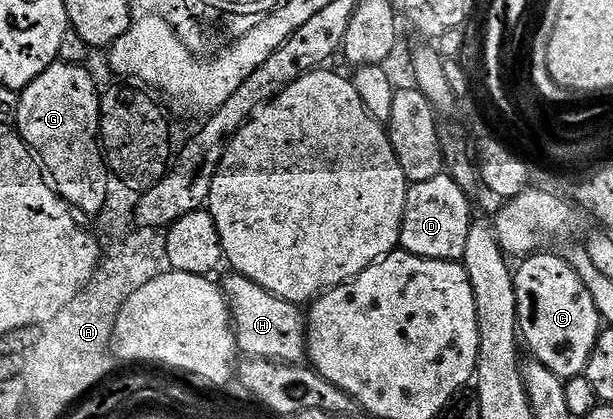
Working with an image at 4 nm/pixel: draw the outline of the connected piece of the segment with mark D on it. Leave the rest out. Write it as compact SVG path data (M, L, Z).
M444 173L435 175L430 181L411 184L407 189L409 190L408 196L405 194L402 199L399 246L407 254L417 255L419 259L455 260L455 255L457 258L458 253L463 252L464 246L467 245L468 230L474 220L472 207L468 204L469 192L463 191L451 177Z

